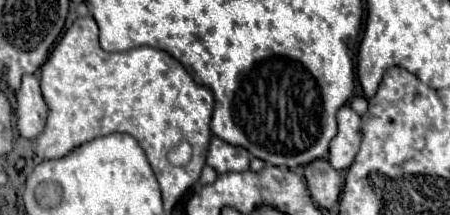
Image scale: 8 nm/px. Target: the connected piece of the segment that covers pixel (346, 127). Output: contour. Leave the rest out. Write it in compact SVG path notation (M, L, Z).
M344 105L338 111L338 133L330 141L328 149L330 165L336 171L346 171L352 165L354 157L358 155L360 141L362 141L360 115L350 105Z

